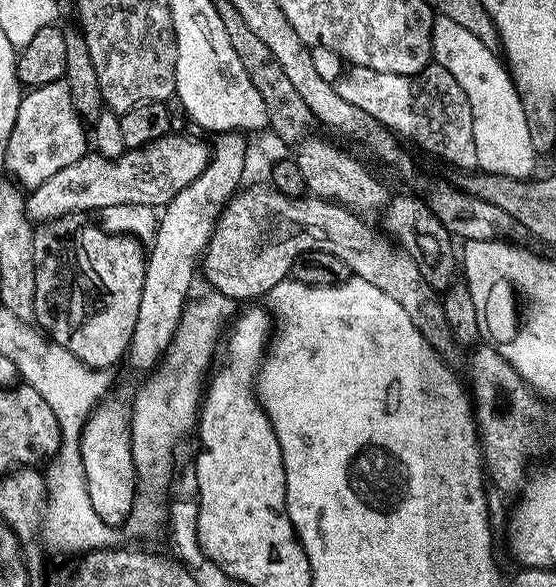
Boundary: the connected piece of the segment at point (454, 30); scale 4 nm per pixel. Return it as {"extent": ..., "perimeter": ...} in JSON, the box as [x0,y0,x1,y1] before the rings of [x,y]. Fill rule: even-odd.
{"extent":[431,16,539,179],"perimeter":[[[440,16],[433,19],[431,48],[432,61],[447,68],[447,72],[459,80],[459,88],[463,88],[467,104],[471,104],[477,166],[487,174],[506,174],[512,178],[528,179],[534,173],[533,165],[539,162],[539,156],[533,150],[531,132],[527,132],[527,116],[517,85],[498,51],[487,48],[483,40],[467,32],[467,28],[455,24],[455,20]]]}

